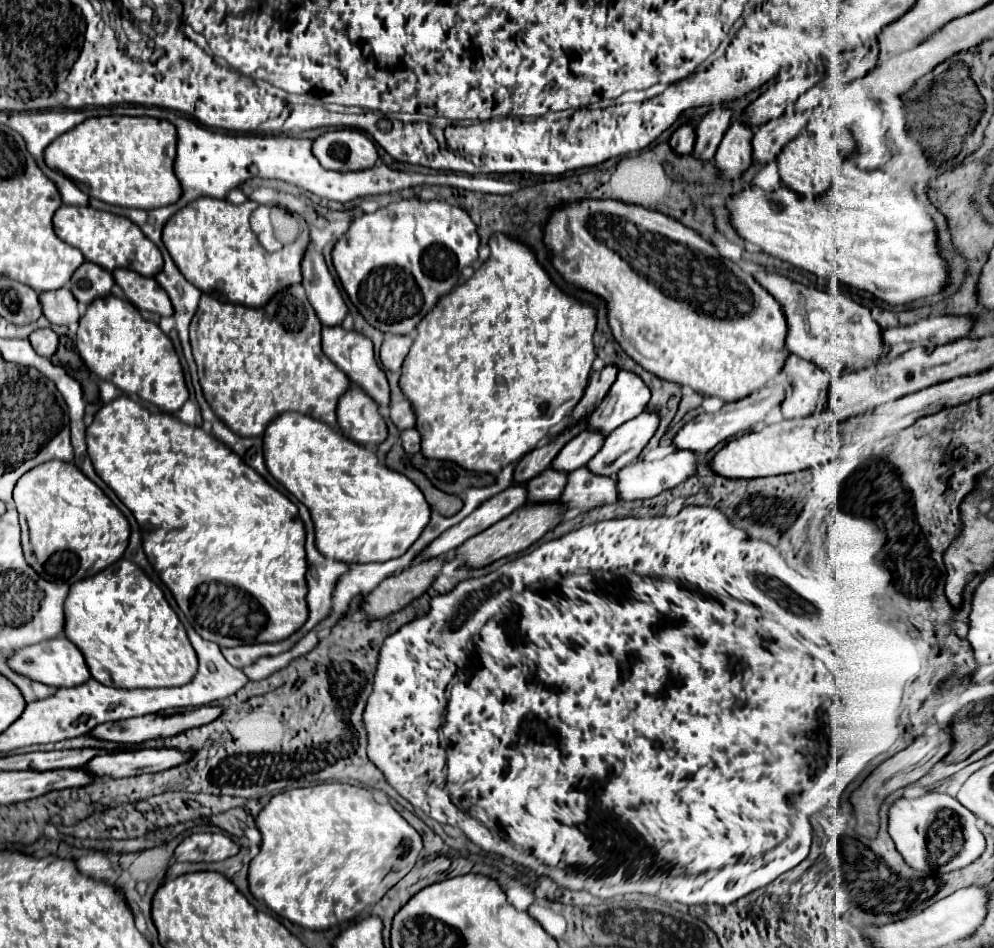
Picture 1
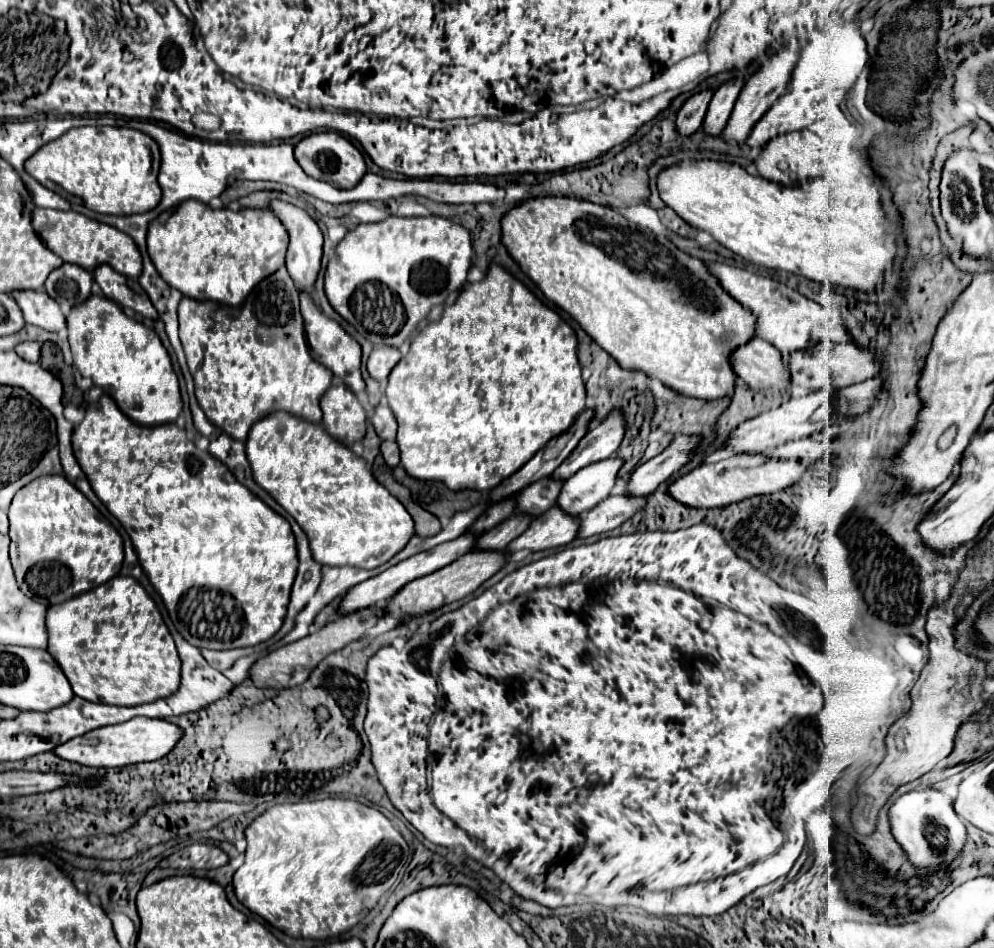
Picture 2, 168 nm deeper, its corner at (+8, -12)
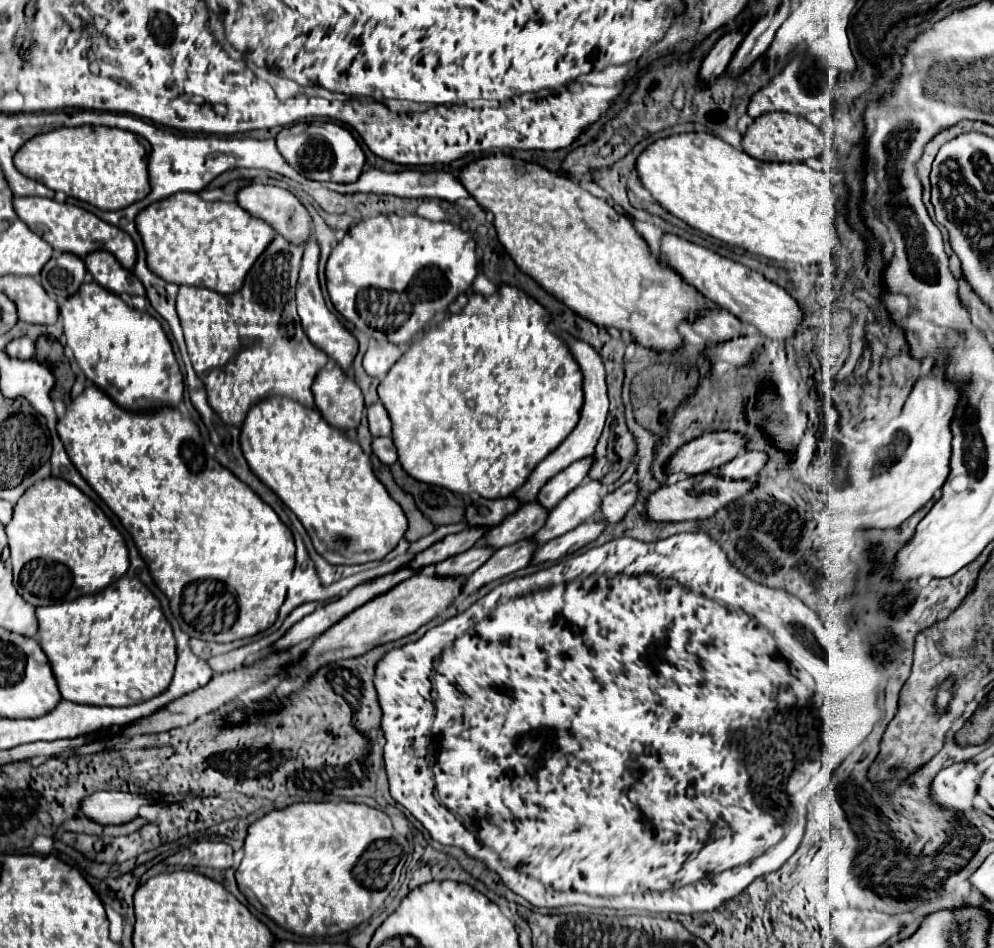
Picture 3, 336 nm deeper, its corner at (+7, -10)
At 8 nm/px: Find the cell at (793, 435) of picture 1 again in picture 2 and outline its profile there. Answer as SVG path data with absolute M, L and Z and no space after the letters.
M736 454L732 458L720 460L716 464L704 464L698 466L696 470L680 476L668 486L668 494L676 498L684 506L692 508L722 508L734 502L740 502L744 498L760 496L760 494L772 494L782 488L788 488L800 476L804 474L806 466L802 462L786 460L786 462L776 462L770 460L766 454Z

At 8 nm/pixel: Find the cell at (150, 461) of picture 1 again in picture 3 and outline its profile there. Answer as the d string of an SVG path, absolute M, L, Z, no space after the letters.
M87 384L85 392L75 398L67 406L67 414L59 418L57 422L59 438L65 444L65 450L75 464L75 468L81 472L81 476L91 484L91 488L101 496L101 500L113 510L113 514L121 520L127 532L131 532L141 558L145 560L155 584L159 590L169 598L169 606L173 616L179 620L179 626L185 634L191 638L199 638L205 642L233 642L241 638L251 638L259 632L265 632L279 616L279 608L287 594L287 584L291 580L291 572L295 568L295 544L291 530L279 520L279 516L247 486L243 484L233 472L229 472L225 466L221 466L215 458L207 456L203 450L203 440L199 434L199 428L191 422L191 418L183 418L177 408L161 408L161 412L145 412L135 414L127 412L121 406L117 406L105 392L101 392L95 384Z

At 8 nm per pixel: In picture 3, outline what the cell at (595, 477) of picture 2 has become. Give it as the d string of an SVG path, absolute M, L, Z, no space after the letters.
M587 478L583 484L573 488L551 512L541 528L535 534L537 544L545 544L575 526L583 524L585 520L595 520L601 512L601 480Z

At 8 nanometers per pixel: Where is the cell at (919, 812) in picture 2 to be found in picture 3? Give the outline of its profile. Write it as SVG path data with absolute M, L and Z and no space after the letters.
M961 762L941 770L931 786L929 800L937 804L945 812L967 812L971 808L971 800L977 794L977 770L971 762Z

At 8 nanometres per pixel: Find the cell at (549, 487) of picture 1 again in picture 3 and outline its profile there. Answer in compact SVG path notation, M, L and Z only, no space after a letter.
M477 542L475 546L471 546L469 550L455 554L443 562L439 562L435 566L435 574L437 576L455 576L455 578L467 578L471 576L477 568L481 568L491 554L495 552L495 548L491 548L485 542Z

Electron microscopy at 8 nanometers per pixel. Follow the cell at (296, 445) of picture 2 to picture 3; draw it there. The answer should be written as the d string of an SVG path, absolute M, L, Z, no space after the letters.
M271 396L255 404L241 426L241 450L255 472L301 520L315 550L329 564L365 564L383 560L405 536L407 518L401 506L387 494L385 486L373 476L371 460L361 446L347 438L345 432L331 428L317 410L305 408L289 398Z

